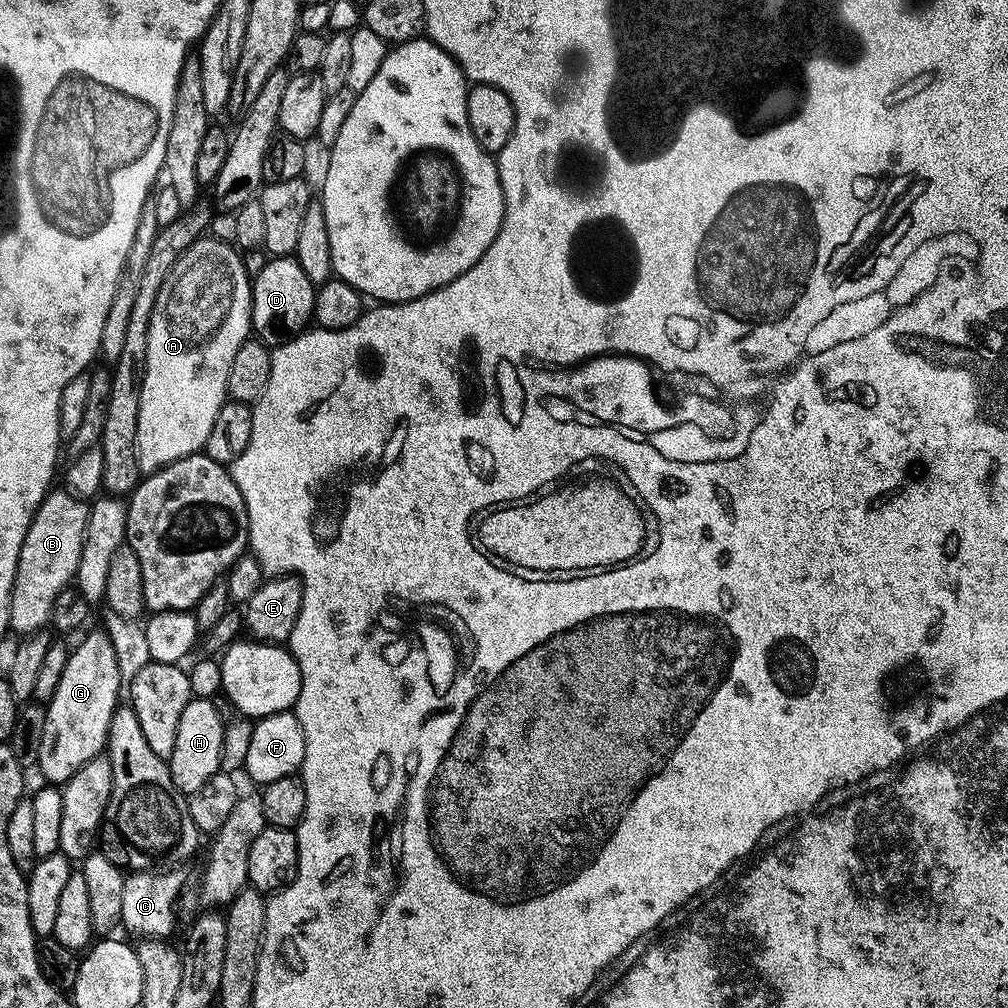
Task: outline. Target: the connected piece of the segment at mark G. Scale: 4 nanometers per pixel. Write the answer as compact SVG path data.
M104 630L87 632L79 637L80 645L69 651L66 670L62 670L62 678L58 681L58 690L54 690L54 698L47 701L45 707L45 725L36 764L41 774L48 779L45 781L52 786L62 786L74 774L78 774L78 770L82 770L82 766L86 766L90 758L99 756L105 751L110 718L116 712L118 701L121 699L118 659L115 658L114 646L111 645L110 638Z

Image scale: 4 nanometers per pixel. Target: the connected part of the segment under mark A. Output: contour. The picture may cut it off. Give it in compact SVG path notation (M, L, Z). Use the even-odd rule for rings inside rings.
M201 238L176 257L176 265L171 274L160 287L154 302L154 310L148 319L148 333L146 334L146 354L142 361L142 375L140 377L140 405L138 406L137 422L137 464L141 473L157 472L165 468L170 462L178 458L186 458L203 449L206 438L210 434L210 426L214 426L214 418L218 418L218 410L226 402L228 396L227 379L230 376L231 363L234 354L242 346L244 340L249 339L252 332L252 281L246 274L246 266L242 266L242 255L231 243L213 238Z

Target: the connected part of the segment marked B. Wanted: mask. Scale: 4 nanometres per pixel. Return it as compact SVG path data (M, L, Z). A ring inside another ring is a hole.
M67 490L56 491L49 491L32 515L20 547L8 607L8 627L13 633L31 634L41 631L51 621L54 598L58 598L58 594L62 594L62 590L69 587L76 578L84 535L88 529L89 505Z

